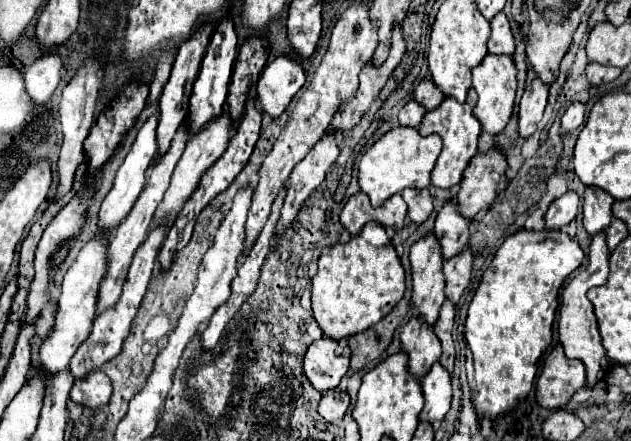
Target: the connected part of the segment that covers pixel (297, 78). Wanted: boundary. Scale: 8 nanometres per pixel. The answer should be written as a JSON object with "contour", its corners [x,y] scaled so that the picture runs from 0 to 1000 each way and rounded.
{"contour":[[[444,127],[418,154],[406,190],[403,231],[412,240],[418,263],[425,263],[428,272],[441,272],[479,195],[482,195],[479,150],[460,132]]]}

